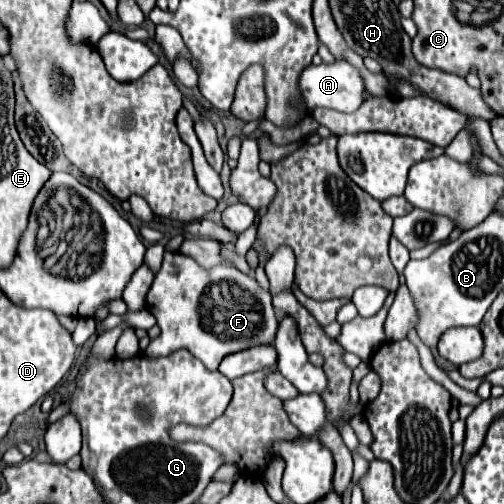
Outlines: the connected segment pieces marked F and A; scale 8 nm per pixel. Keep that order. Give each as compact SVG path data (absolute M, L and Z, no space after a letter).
M178 251L164 253L164 263L146 295L146 307L156 317L162 333L150 341L144 355L166 357L178 349L188 349L210 371L216 371L226 355L250 345L270 345L276 335L272 295L254 277L230 265L204 269Z
M346 60L334 61L330 64L311 64L300 75L300 95L308 115L314 107L328 107L334 111L352 113L362 105L362 93L364 93L364 81L359 71Z

